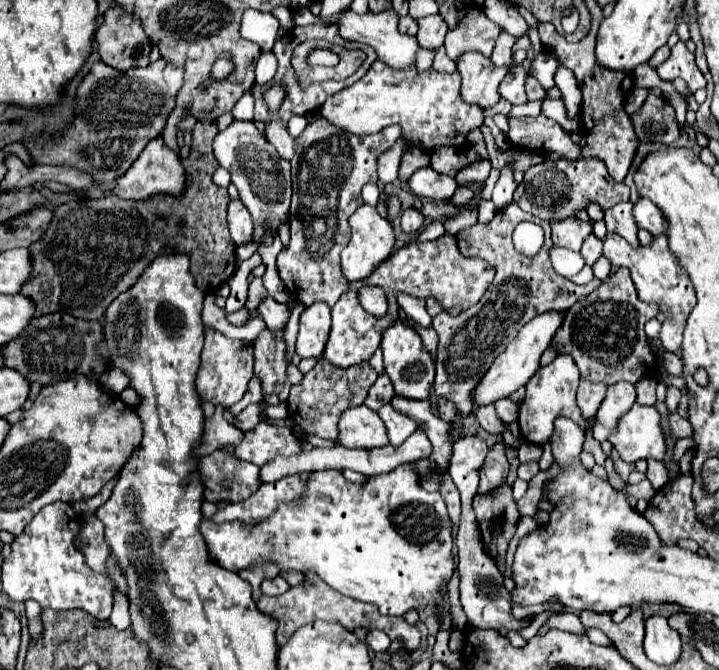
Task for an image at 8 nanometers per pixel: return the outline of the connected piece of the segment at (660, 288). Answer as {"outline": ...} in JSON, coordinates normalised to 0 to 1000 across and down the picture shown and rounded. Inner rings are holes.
{"outline":[[[844,348],[841,354],[850,354],[850,357],[844,357],[847,369],[841,369],[841,372],[847,381],[841,381],[841,384],[847,384],[855,399],[872,399],[878,404],[878,416],[886,428],[889,446],[911,449],[917,455],[919,467],[925,467],[925,479],[922,479],[919,497],[917,497],[922,518],[928,524],[944,524],[947,521],[947,497],[953,491],[953,479],[964,461],[967,446],[964,446],[964,422],[953,410],[953,404],[947,404],[947,399],[942,396],[942,387],[930,375],[928,354],[908,354],[905,366],[900,366],[900,369],[894,369],[894,366],[878,369],[869,357],[864,357],[853,348]]]}

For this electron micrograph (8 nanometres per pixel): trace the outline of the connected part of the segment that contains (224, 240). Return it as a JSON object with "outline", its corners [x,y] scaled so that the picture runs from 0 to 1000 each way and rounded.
{"outline":[[[274,181],[266,201],[266,228],[253,237],[253,245],[259,255],[259,284],[252,297],[235,294],[235,291],[218,291],[199,300],[174,300],[163,294],[140,294],[140,297],[99,297],[93,303],[85,303],[74,312],[74,333],[65,339],[63,351],[51,363],[40,366],[43,378],[43,407],[38,419],[29,428],[29,440],[40,443],[49,455],[51,470],[65,470],[65,467],[99,467],[102,473],[113,476],[140,476],[143,464],[157,452],[157,446],[177,434],[185,419],[196,410],[213,387],[224,378],[257,378],[266,387],[263,404],[271,413],[271,422],[280,434],[293,437],[299,434],[307,422],[313,422],[330,399],[327,390],[327,363],[318,354],[318,339],[316,339],[316,282],[302,279],[293,264],[299,252],[305,249],[302,237],[296,234],[296,190],[299,184],[285,184]]]}

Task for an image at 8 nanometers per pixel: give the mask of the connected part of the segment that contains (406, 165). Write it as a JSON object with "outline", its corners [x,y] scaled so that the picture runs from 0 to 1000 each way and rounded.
{"outline":[[[572,222],[561,231],[558,237],[558,246],[555,246],[555,267],[558,270],[566,270],[569,261],[574,261],[574,255],[580,249],[594,249],[597,246],[597,231],[583,225],[583,222]]]}

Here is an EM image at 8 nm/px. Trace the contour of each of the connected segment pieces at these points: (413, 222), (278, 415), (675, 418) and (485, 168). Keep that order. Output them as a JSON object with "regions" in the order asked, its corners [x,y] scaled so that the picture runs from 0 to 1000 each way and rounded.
{"regions":[[[[577,309],[563,312],[563,318],[561,318],[561,324],[558,324],[558,339],[561,339],[561,345],[569,348],[569,351],[583,348],[586,339],[588,339],[588,321],[586,321]]],[[[389,601],[388,604],[374,604],[367,610],[371,621],[380,627],[396,625],[401,621],[399,601]]],[[[930,616],[930,640],[939,655],[950,655],[961,649],[961,634],[957,625],[950,625],[944,616]]],[[[666,237],[663,243],[641,252],[633,267],[636,267],[638,276],[652,276],[658,270],[661,273],[675,273],[675,267],[680,264],[680,252],[683,252],[683,243],[675,240],[675,237]]]]}

